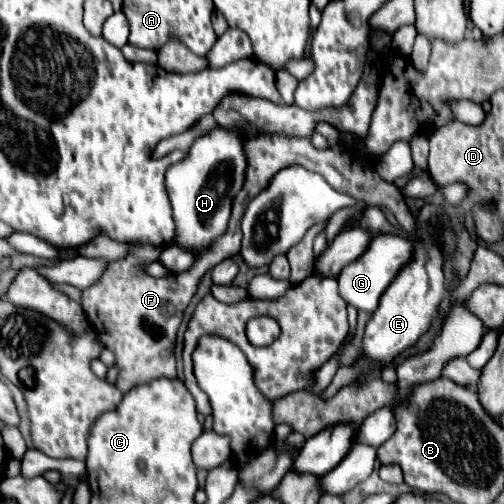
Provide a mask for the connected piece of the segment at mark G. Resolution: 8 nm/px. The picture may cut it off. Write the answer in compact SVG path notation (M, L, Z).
M381 234L371 242L367 252L359 260L355 260L343 268L343 272L337 278L339 280L339 294L343 296L345 302L353 304L357 310L375 312L379 306L381 294L395 280L399 270L405 264L409 264L411 258L413 258L413 242L411 240L407 240L399 234Z

